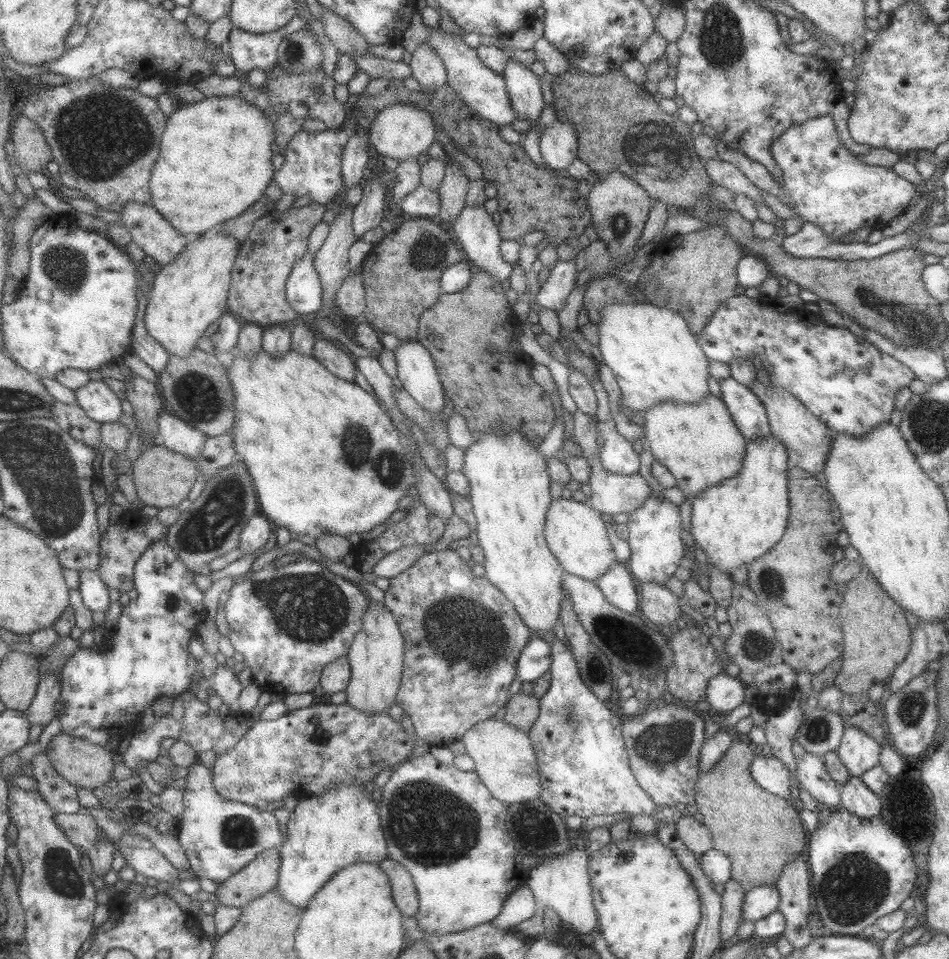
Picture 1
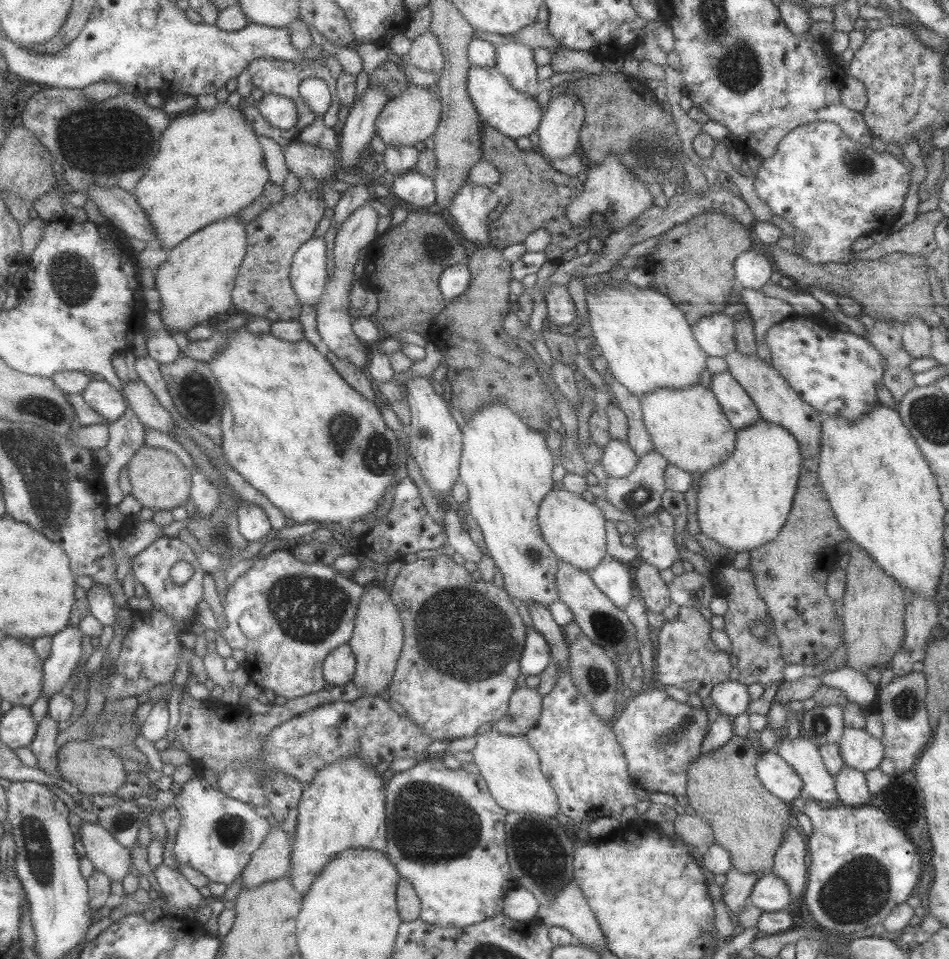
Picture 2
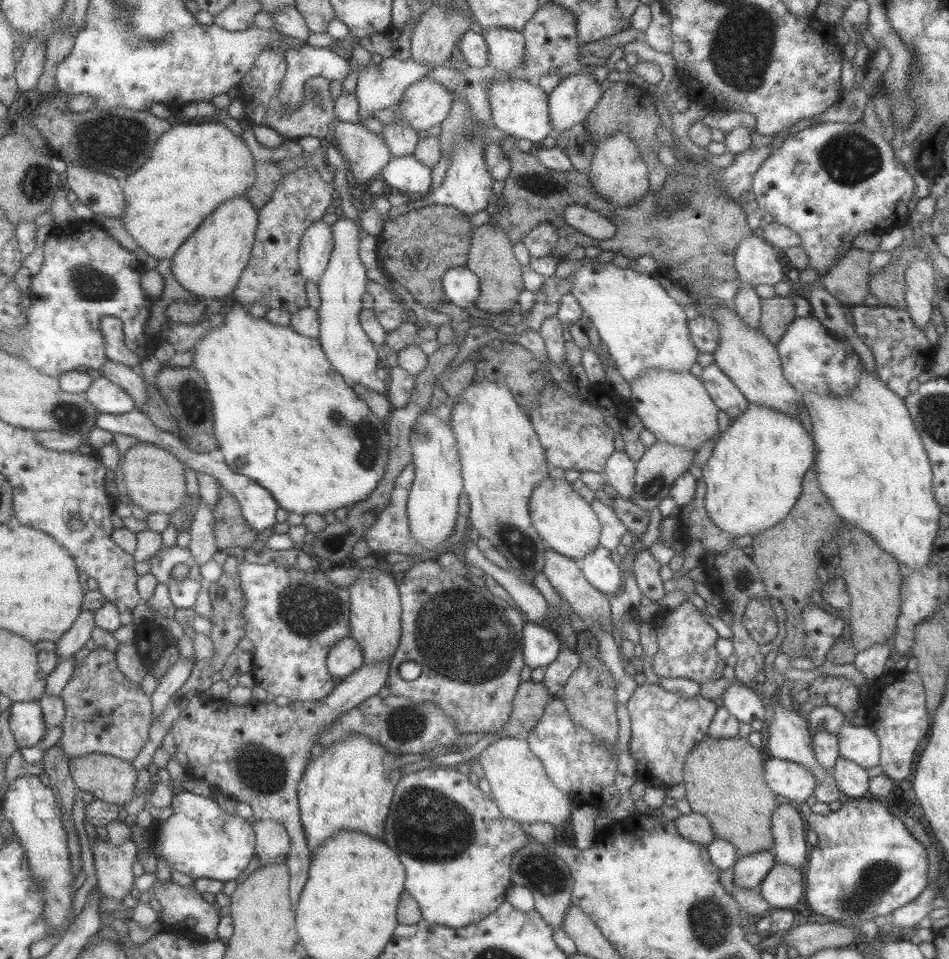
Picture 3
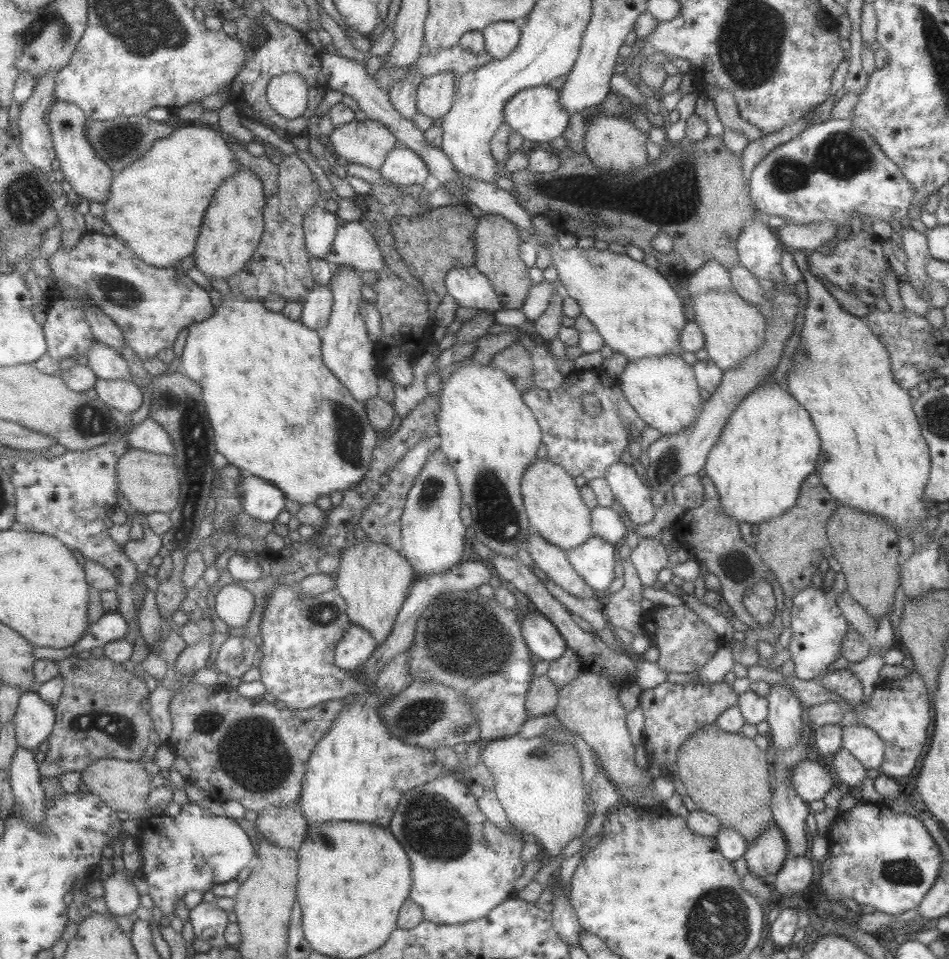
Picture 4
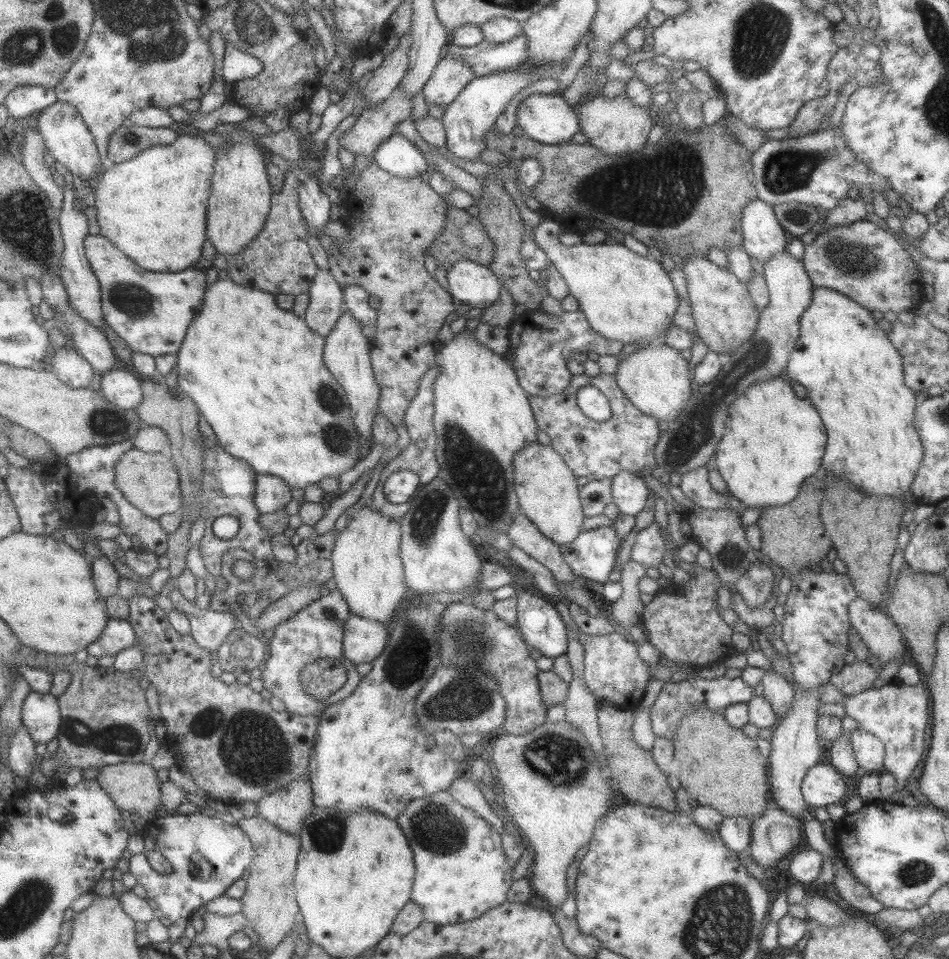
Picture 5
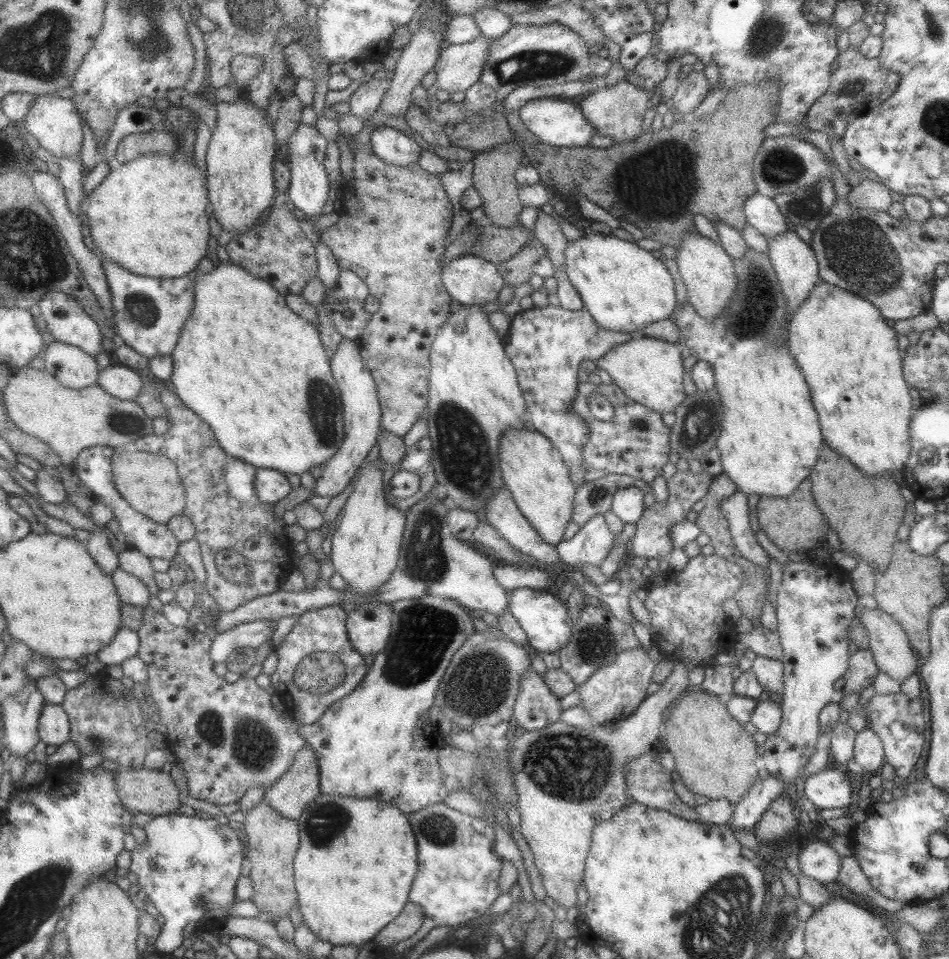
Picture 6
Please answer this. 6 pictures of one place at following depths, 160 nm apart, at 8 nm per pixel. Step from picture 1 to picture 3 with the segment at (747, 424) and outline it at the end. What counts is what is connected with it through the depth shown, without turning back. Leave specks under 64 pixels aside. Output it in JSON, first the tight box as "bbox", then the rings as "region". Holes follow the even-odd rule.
{"bbox":[699,364,748,419],"region":[[[715,364],[703,367],[702,370],[699,380],[718,410],[731,419],[745,411],[748,401]]]}

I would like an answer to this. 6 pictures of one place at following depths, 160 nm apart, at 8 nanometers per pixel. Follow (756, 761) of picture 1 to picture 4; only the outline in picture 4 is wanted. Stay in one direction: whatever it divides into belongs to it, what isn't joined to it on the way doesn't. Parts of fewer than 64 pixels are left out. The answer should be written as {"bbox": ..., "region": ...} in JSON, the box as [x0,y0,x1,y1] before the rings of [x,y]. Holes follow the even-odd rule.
{"bbox":[788,759,834,804],"region":[[[808,759],[797,761],[790,768],[788,781],[795,794],[807,804],[822,800],[824,794],[834,786],[825,764]]]}

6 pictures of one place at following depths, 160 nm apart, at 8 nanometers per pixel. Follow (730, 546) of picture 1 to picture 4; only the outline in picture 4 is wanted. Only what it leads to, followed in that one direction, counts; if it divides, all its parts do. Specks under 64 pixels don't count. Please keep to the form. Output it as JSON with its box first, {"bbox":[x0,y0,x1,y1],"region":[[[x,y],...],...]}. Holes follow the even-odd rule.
{"bbox":[704,382,819,525],"region":[[[771,382],[752,391],[729,415],[704,465],[724,514],[750,525],[783,514],[796,503],[799,484],[814,473],[819,443],[809,413],[785,389]]]}

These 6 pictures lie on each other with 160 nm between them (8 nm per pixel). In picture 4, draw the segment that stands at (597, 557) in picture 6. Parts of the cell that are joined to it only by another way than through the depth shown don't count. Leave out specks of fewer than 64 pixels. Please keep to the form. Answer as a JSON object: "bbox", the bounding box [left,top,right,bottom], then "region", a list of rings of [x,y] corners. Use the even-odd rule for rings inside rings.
{"bbox":[567,536,617,590],"region":[[[590,536],[583,544],[567,550],[568,561],[575,569],[575,572],[585,581],[587,586],[593,590],[605,590],[614,579],[613,570],[617,558],[617,545],[609,544],[601,540],[598,536]]]}

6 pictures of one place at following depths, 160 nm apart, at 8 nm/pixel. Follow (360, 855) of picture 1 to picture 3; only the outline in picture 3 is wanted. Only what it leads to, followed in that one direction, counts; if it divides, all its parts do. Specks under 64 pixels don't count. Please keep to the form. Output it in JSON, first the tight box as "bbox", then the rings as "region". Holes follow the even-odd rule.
{"bbox":[297,733,401,854],"region":[[[356,733],[342,740],[336,740],[325,750],[311,756],[305,767],[303,778],[298,782],[297,795],[300,822],[310,854],[339,831],[364,833],[373,839],[383,836],[383,824],[389,812],[387,806],[391,804],[393,789],[401,778],[398,755],[401,754],[387,752],[380,744]]]}

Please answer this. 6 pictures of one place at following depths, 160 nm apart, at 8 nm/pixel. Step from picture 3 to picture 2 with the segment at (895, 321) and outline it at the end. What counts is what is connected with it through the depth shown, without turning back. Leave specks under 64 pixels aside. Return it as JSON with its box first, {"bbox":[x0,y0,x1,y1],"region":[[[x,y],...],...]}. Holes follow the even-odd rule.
{"bbox":[858,311,915,404],"region":[[[862,311],[858,317],[859,322],[865,326],[863,338],[879,352],[879,356],[887,364],[881,383],[889,391],[894,402],[898,404],[903,396],[915,387],[913,373],[909,372],[909,364],[913,359],[905,353],[894,322],[873,321],[866,312]]]}

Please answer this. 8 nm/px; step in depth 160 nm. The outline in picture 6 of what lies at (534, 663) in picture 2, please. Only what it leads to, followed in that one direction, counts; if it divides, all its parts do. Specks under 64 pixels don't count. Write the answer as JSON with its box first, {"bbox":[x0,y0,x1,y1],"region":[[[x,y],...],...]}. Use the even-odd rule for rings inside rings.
{"bbox":[508,588,572,653],"region":[[[516,588],[508,598],[508,611],[514,616],[526,634],[528,644],[539,653],[556,653],[563,648],[570,637],[572,620],[567,615],[565,605],[547,590]]]}

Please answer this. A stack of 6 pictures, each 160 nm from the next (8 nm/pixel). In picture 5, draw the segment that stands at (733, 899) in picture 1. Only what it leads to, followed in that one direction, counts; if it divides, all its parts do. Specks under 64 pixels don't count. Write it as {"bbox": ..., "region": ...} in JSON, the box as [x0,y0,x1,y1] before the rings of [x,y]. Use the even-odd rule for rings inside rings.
{"bbox":[746,803,801,870],"region":[[[769,803],[763,815],[751,824],[753,831],[753,839],[748,845],[746,851],[751,855],[752,862],[761,866],[764,870],[773,867],[778,860],[781,860],[789,852],[798,847],[799,840],[801,840],[800,830],[801,821],[789,816],[781,808],[777,808]]]}

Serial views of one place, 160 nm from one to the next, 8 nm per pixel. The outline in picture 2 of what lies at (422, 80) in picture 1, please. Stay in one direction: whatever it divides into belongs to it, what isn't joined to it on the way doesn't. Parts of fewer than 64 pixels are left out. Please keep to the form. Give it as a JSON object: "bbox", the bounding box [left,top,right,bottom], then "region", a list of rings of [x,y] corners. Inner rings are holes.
{"bbox":[404,31,444,76],"region":[[[425,31],[410,41],[410,49],[404,60],[423,72],[440,76],[444,67],[444,56],[433,33]]]}

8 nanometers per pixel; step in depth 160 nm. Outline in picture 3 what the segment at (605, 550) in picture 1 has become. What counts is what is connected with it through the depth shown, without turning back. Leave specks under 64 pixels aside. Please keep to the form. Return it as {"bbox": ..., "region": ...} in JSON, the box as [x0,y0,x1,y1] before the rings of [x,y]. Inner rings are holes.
{"bbox":[528,477,601,562],"region":[[[545,477],[533,489],[528,505],[533,528],[546,544],[546,548],[578,562],[598,545],[601,523],[597,515],[564,478]]]}

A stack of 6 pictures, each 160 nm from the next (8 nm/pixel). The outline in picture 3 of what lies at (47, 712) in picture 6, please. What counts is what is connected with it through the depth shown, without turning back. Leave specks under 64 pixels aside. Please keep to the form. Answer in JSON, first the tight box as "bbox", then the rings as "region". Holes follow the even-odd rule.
{"bbox":[8,701,46,748],"region":[[[38,701],[11,702],[8,727],[18,748],[39,744],[46,738],[46,728]]]}

